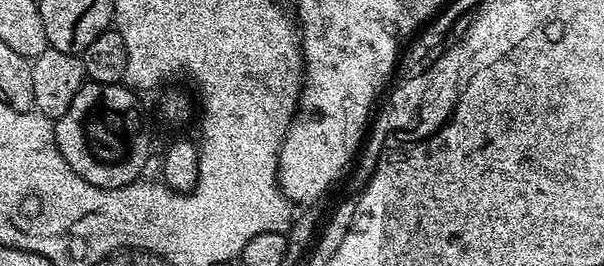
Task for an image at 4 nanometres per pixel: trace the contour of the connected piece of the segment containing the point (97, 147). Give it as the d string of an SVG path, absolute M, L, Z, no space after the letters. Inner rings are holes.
M86 81L75 93L71 109L55 121L53 132L59 153L83 181L110 191L125 187L142 178L141 170L149 159L149 135L145 132L145 119L137 104L138 92L120 82L99 84ZM105 123L109 131L105 131Z

